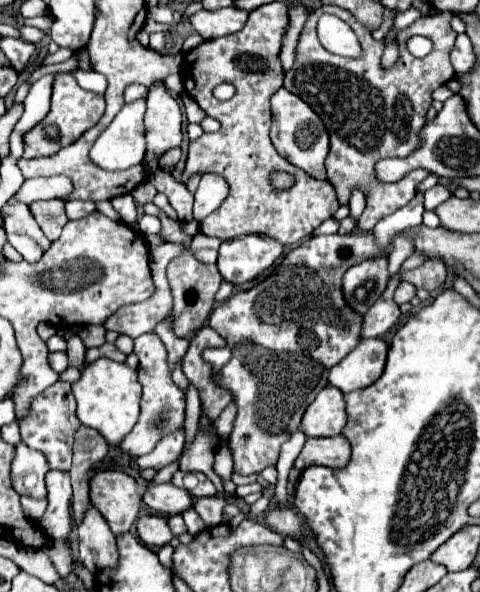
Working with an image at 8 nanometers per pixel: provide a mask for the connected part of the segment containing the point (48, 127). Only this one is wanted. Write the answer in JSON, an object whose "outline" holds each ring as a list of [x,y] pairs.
{"outline":[[[65,72],[65,74],[57,74],[53,80],[53,96],[51,96],[51,110],[49,114],[39,122],[37,128],[31,128],[31,132],[27,132],[27,136],[23,136],[23,144],[25,144],[25,158],[41,158],[41,156],[51,156],[57,154],[63,146],[73,144],[83,132],[87,132],[89,128],[93,128],[99,118],[105,112],[105,100],[103,96],[85,92],[77,80],[73,78],[73,74]]]}

